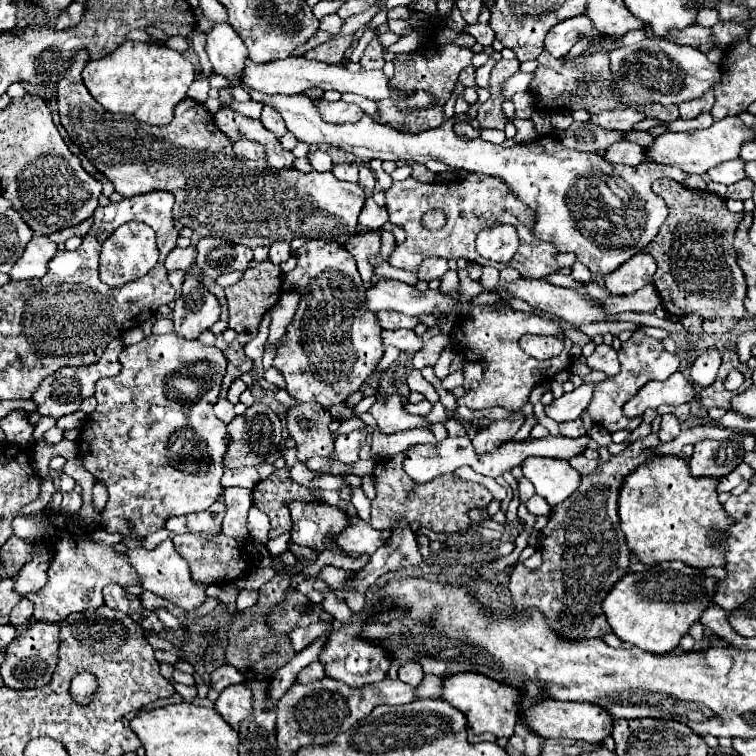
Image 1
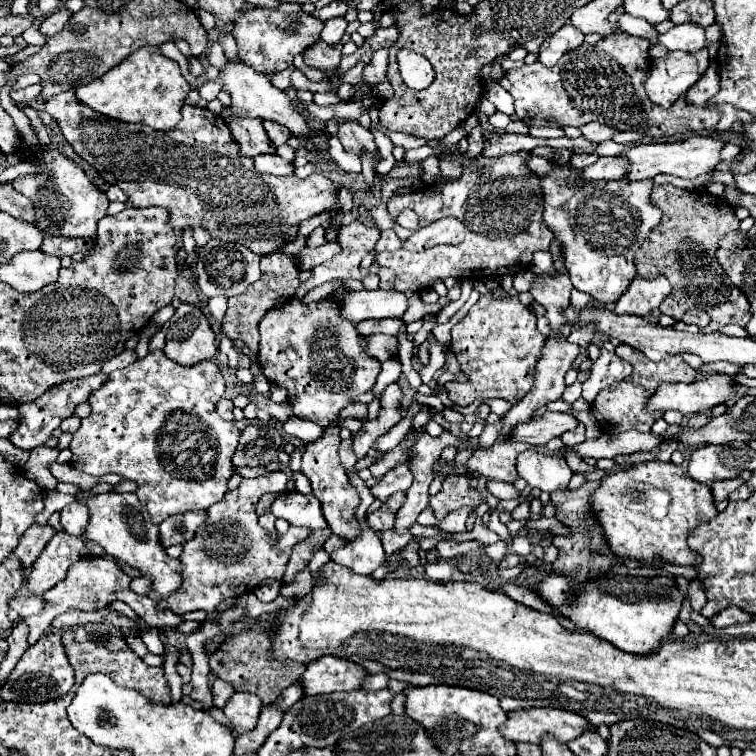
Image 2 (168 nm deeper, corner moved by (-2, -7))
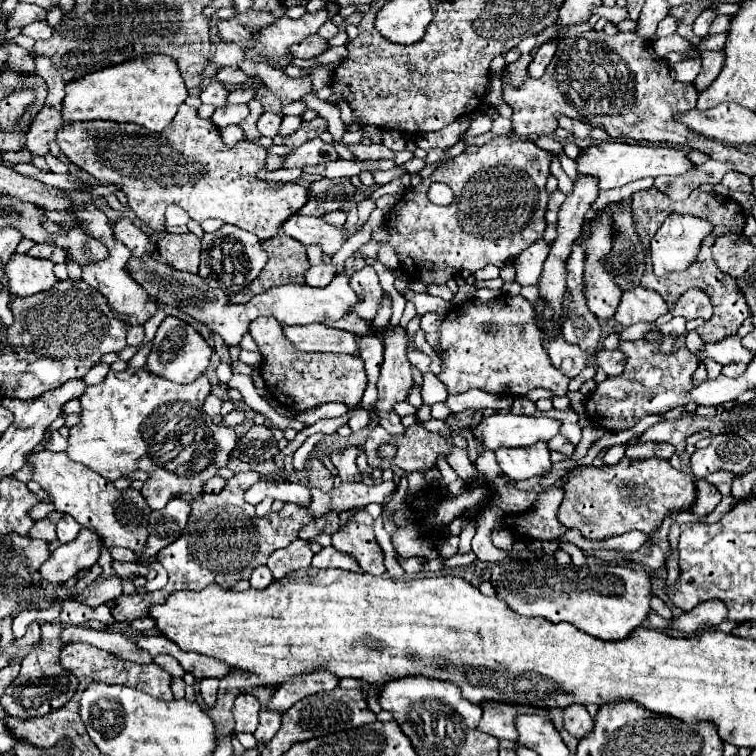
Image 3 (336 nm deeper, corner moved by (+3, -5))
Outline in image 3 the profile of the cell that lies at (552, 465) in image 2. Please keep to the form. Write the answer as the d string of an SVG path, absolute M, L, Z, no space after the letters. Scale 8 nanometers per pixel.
M538 441L530 447L496 449L496 461L502 473L514 481L526 481L536 475L546 475L552 467L548 443Z

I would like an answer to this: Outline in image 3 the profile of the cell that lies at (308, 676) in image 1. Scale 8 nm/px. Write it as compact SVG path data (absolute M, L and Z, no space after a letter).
M266 709L260 711L260 723L254 731L254 737L258 743L268 743L274 733L280 729L280 715L278 713L268 713Z

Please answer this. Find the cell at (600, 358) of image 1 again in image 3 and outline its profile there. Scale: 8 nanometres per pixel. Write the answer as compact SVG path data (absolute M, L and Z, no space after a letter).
M598 351L598 367L608 375L622 375L626 365L626 355L622 351Z

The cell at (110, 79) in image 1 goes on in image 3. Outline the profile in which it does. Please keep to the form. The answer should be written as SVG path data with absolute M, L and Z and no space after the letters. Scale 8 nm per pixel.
M152 55L136 57L102 71L82 75L66 83L66 95L62 99L62 121L116 121L116 123L138 123L150 131L166 129L178 107L188 97L188 89L180 75L180 69L172 57Z

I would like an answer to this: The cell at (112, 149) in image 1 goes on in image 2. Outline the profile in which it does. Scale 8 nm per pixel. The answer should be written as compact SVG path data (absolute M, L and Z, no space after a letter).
M73 89L51 97L43 105L43 109L57 119L61 133L75 149L75 153L81 159L85 159L91 167L95 167L107 183L117 185L129 197L133 207L155 205L169 209L171 227L175 231L187 227L203 227L205 231L209 231L213 239L233 243L237 241L241 245L247 245L247 249L251 249L257 255L269 255L275 249L279 251L287 241L291 241L297 235L299 225L303 221L325 211L333 211L333 217L341 213L337 207L337 185L321 173L309 175L307 179L299 179L295 175L275 177L267 173L257 173L253 161L239 155L239 149L231 137L227 123L223 123L223 117L211 113L209 109L183 105L183 119L171 131L155 131L147 125L123 123L103 117L87 105L83 105Z

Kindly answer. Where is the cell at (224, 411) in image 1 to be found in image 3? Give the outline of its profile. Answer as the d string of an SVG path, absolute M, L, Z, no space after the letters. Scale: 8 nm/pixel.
M208 395L206 401L204 401L204 411L206 411L206 415L210 415L210 417L220 415L220 405L222 405L222 401L220 401L218 397Z

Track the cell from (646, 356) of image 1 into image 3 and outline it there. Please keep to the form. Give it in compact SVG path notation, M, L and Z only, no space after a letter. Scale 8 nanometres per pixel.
M684 335L678 339L676 353L664 355L658 345L640 341L622 341L620 351L626 353L626 371L620 377L608 377L598 383L598 389L586 399L588 419L608 431L632 429L642 417L652 413L668 413L674 407L690 403L692 375L698 369L698 357L692 355L684 345Z

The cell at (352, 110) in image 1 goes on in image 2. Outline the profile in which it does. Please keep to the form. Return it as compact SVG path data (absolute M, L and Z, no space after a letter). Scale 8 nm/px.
M345 121L339 125L337 137L341 139L345 151L359 153L359 145L367 145L367 149L375 149L375 141L369 129L365 129L359 121Z

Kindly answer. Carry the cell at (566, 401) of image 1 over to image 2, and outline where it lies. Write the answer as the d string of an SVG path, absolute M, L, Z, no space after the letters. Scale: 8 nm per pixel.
M545 411L541 419L531 419L527 425L515 427L515 441L531 443L531 445L545 445L549 439L559 437L565 431L573 431L579 425L573 413L555 413Z

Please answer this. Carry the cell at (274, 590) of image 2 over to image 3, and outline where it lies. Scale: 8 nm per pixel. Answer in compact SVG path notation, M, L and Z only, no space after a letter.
M260 565L258 569L254 569L254 571L252 571L252 575L250 575L250 585L252 585L254 589L268 587L268 583L270 583L272 579L274 579L274 577L272 577L270 569L268 569L266 565Z

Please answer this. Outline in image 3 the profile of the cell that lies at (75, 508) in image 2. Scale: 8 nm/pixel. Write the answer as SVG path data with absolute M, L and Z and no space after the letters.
M64 515L60 521L58 521L58 527L56 527L56 533L58 533L58 539L60 543L70 543L80 531L80 525L76 523L74 517L70 515Z

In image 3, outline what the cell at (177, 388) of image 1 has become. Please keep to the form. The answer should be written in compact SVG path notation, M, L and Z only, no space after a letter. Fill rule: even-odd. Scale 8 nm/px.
M146 369L138 371L108 371L106 379L98 385L86 387L80 395L82 419L70 429L68 457L82 461L92 471L100 473L108 481L120 479L136 469L146 471L150 479L142 487L142 497L150 509L162 509L170 499L194 501L202 497L202 485L226 467L230 451L236 445L232 429L214 425L212 419L202 411L202 403L210 393L206 375L200 375L190 385L170 383L158 379ZM102 397L120 397L106 403ZM166 471L180 473L186 479L164 479Z

